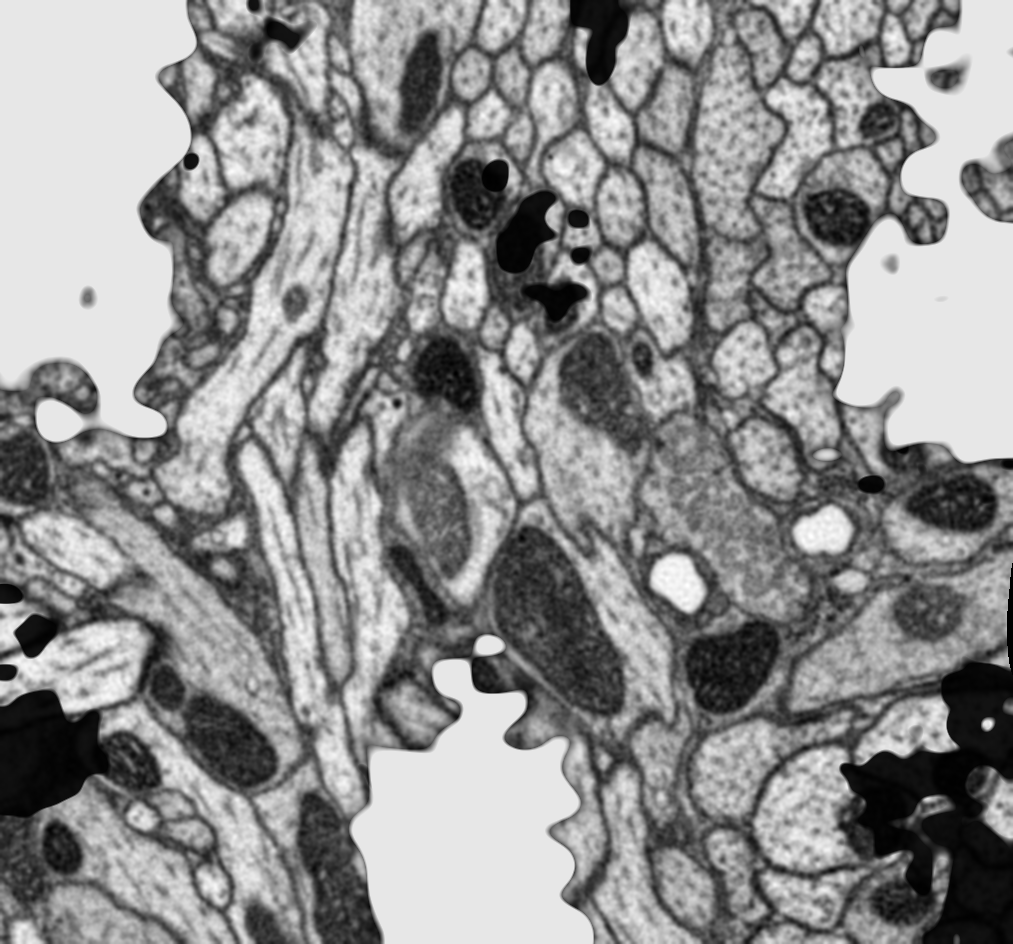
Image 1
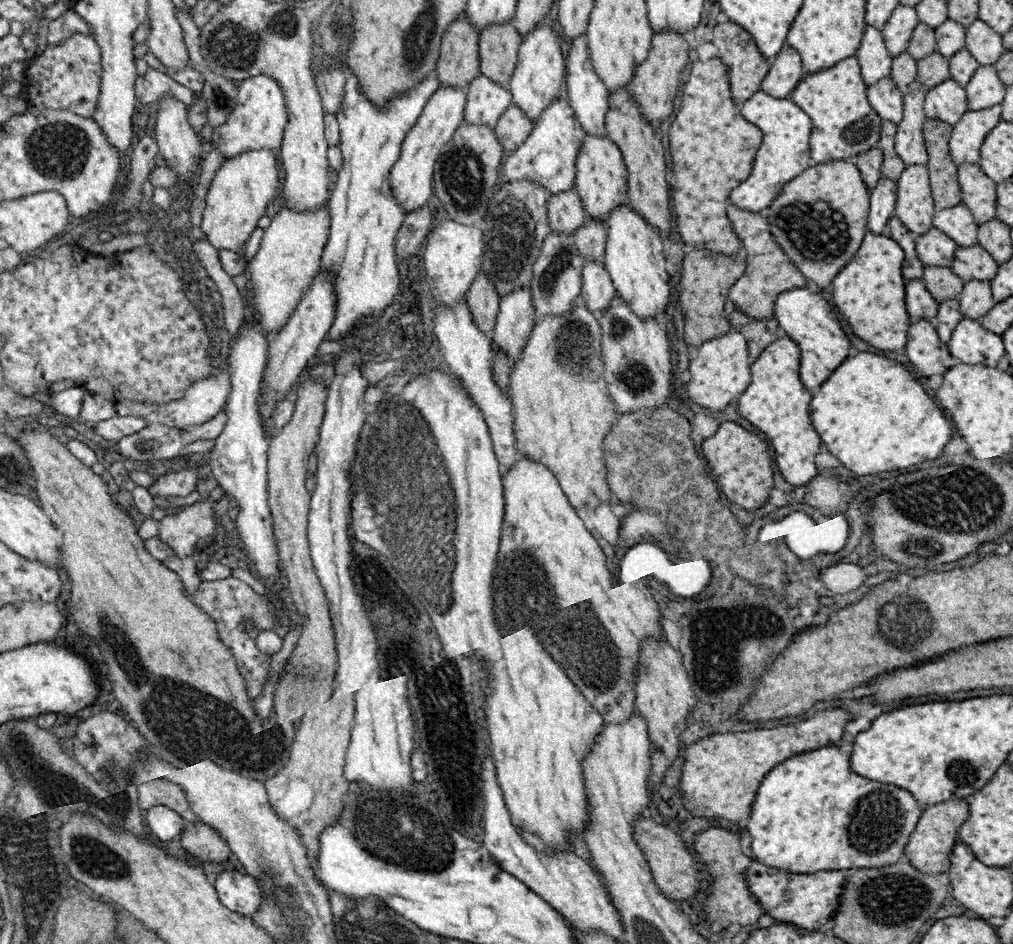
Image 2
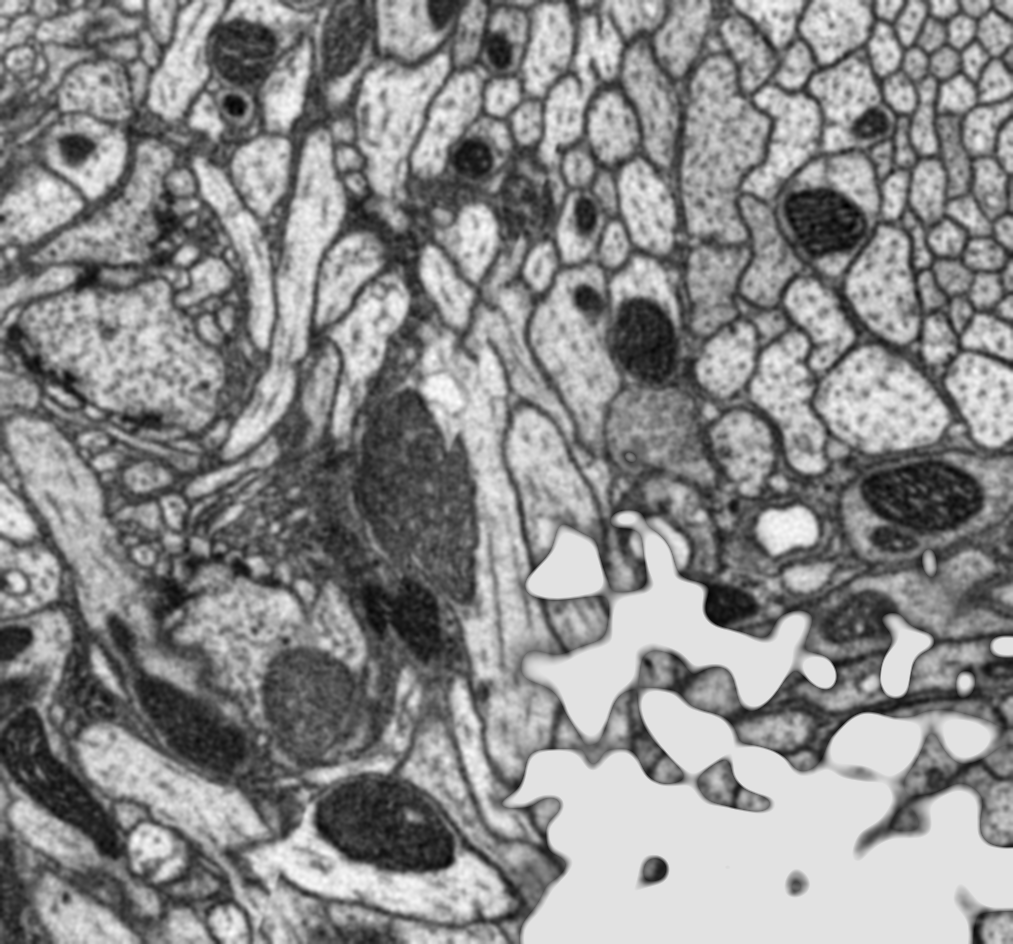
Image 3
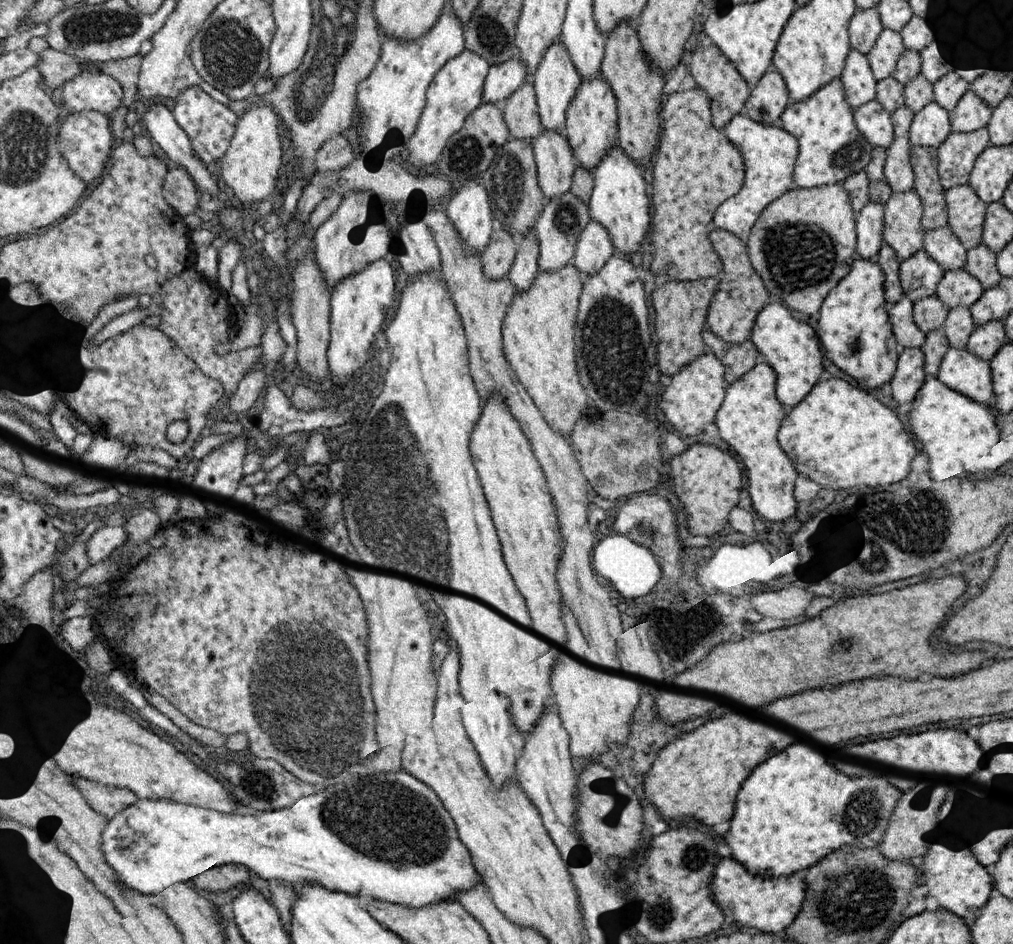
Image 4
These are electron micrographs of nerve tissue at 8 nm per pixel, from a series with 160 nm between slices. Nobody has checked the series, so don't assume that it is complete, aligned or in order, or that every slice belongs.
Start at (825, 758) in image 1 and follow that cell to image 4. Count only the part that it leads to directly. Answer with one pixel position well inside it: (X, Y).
(790, 813)

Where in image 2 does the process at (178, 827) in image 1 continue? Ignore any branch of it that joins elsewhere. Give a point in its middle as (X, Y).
(203, 842)

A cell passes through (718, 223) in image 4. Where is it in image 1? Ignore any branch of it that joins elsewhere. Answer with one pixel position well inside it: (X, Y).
(808, 117)

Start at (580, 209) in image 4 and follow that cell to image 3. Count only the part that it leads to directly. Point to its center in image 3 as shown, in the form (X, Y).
(581, 220)

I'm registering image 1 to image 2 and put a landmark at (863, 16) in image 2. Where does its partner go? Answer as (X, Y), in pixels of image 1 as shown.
(877, 11)

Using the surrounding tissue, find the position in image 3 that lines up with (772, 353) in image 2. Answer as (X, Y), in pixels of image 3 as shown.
(791, 336)

